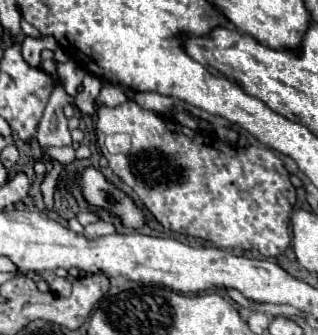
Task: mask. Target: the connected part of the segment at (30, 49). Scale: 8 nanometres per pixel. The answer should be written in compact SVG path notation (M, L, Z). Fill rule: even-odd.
M26 36L24 44L22 44L22 56L30 66L38 68L40 66L40 52L44 49L54 51L58 47L59 44L51 36L42 36L42 38Z

